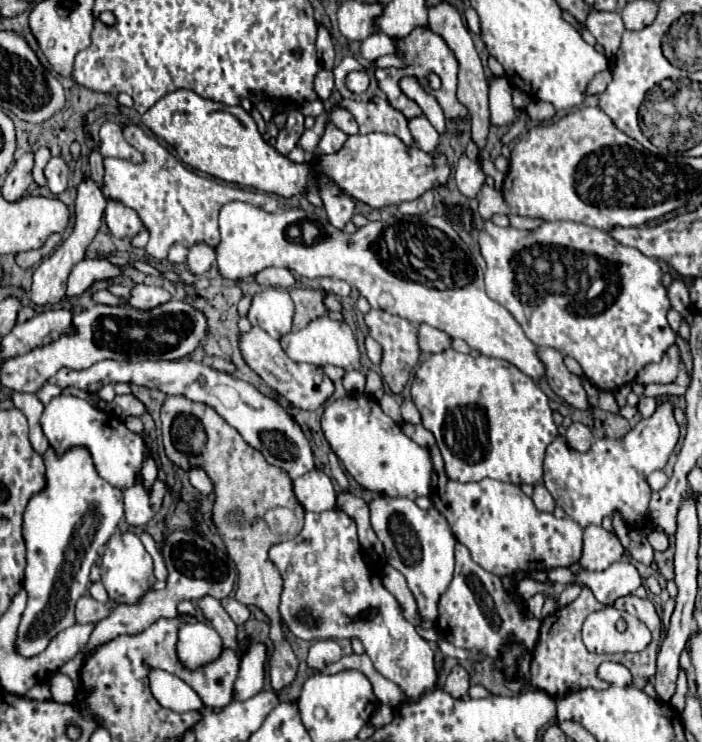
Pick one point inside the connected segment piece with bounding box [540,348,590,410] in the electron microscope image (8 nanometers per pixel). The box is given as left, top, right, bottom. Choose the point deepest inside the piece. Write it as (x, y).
(568, 386)

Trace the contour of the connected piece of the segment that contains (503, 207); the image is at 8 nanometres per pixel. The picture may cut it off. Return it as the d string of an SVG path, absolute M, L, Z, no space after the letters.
M488 184L482 186L478 200L480 200L480 214L484 220L490 220L494 214L508 214L508 204L504 202L502 194Z

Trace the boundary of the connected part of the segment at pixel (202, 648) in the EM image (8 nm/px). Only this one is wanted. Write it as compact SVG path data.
M206 622L184 624L178 630L176 656L180 664L188 670L198 670L214 662L222 654L222 650L224 646L220 634Z

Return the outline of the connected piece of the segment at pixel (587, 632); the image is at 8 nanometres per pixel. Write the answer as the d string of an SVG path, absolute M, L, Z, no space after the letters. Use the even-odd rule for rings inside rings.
M608 606L608 608L598 610L598 612L594 612L594 614L590 614L590 616L586 618L584 628L582 628L582 640L584 640L584 646L586 646L588 650L596 652L596 654L642 652L642 650L650 644L650 630L628 612L616 610L616 608ZM620 619L626 622L626 630L624 630L624 632L618 632L618 630L616 630L616 622Z

